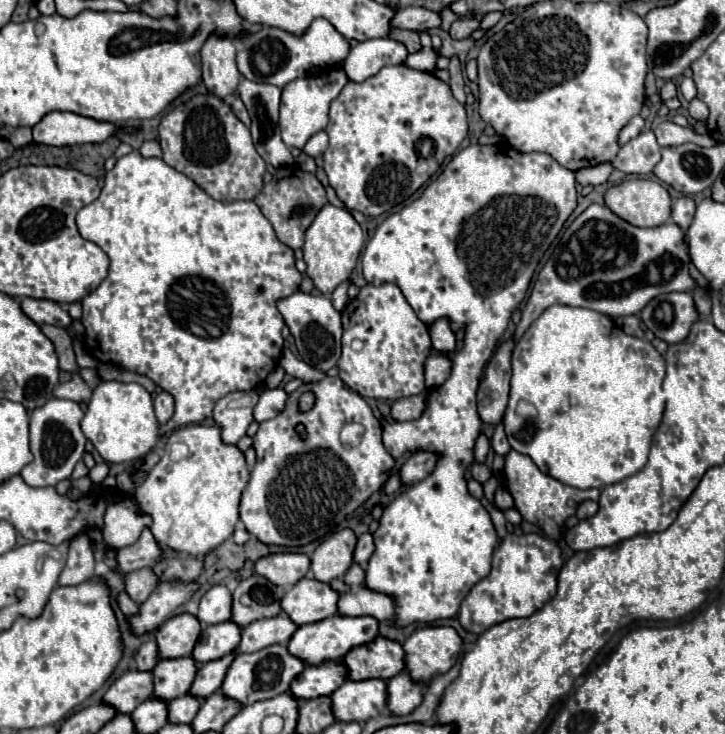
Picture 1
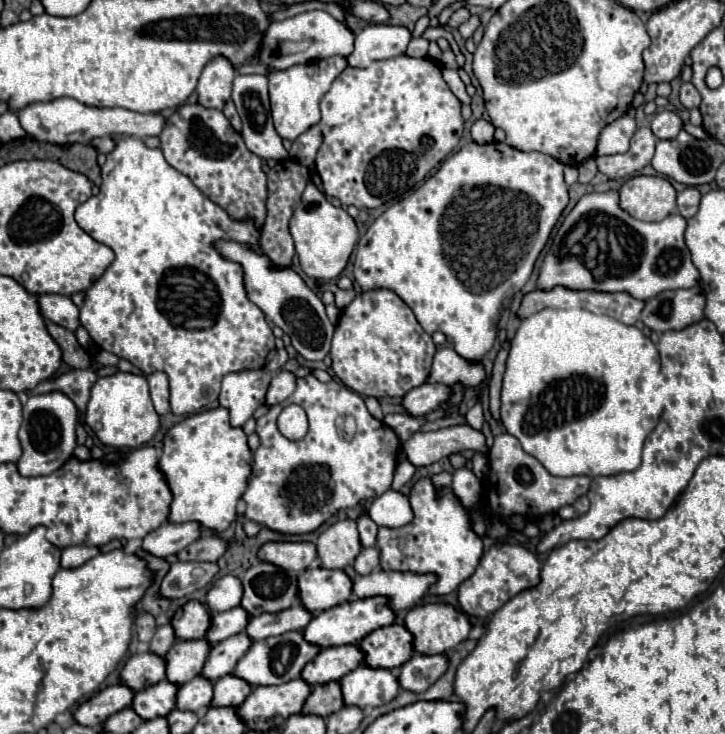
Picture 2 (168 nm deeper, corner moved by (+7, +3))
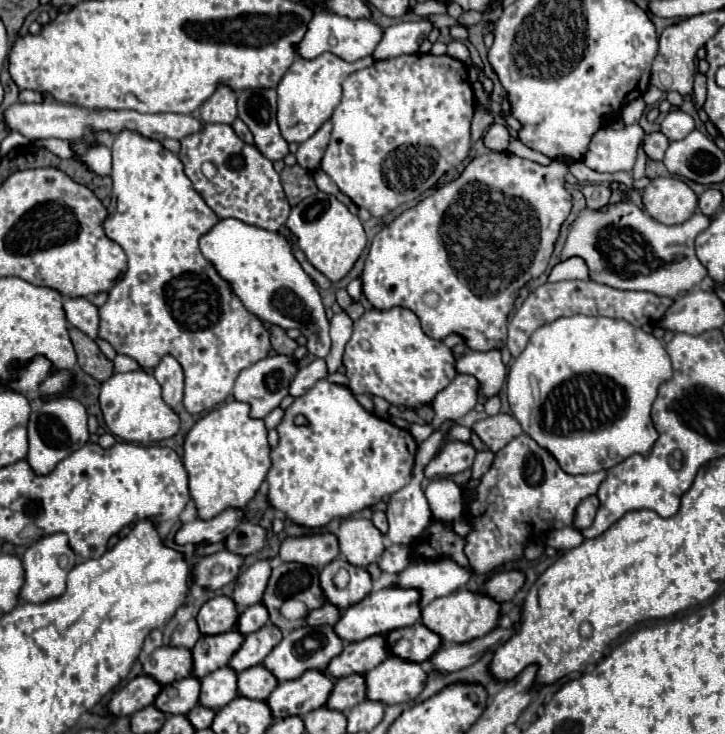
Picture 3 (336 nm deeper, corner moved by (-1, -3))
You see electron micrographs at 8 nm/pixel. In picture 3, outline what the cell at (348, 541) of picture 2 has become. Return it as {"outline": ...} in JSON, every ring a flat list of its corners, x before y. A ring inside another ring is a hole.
{"outline":[[366,518,342,520,336,538,342,558,358,568,366,568,368,564,376,562,384,552,384,536]]}

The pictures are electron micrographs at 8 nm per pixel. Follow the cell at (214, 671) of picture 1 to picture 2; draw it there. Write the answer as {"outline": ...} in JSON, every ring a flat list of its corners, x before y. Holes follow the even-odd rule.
{"outline":[[234,634,210,648,208,660,204,664,202,676,210,680,218,680,226,674,232,674,236,668,236,662,248,652,252,640,248,634]]}

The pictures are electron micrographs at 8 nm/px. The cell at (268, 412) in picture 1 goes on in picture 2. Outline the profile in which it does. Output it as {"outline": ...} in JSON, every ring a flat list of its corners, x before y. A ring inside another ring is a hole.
{"outline":[[288,370,278,372,272,378,272,382,270,382,270,390,266,394,266,404,274,406,274,404,286,400,294,392,294,388,296,388,296,376,294,376,294,372,288,372]]}

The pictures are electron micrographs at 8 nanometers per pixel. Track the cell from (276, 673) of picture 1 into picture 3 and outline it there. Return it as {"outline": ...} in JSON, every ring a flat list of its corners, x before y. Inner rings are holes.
{"outline":[[302,626,302,628,292,630,288,636,284,636,282,642,266,656,266,660,262,664,274,674,274,678,278,682,296,680,306,670,324,670,326,664,342,652,342,646,344,646,344,642,334,634,332,626,316,626,316,628]]}

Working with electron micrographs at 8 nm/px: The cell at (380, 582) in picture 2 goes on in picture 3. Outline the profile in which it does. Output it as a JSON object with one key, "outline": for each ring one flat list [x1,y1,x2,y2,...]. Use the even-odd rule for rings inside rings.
{"outline":[[440,558,440,560,434,560,432,564,428,562,418,562,418,564,412,564,410,568,402,570,394,582,394,586,402,586,402,588,418,588,420,592,420,608,424,608,426,604,430,604,432,600,440,598,440,596,448,596,460,588,464,588,464,584,468,582,470,578,470,572,464,570,462,566,458,566,456,562,448,560,448,558]]}

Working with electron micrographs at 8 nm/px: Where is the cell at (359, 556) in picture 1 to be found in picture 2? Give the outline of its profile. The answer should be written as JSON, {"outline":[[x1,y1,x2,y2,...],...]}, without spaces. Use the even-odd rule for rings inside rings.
{"outline":[[362,514,362,516,358,518,358,532,360,532,360,542,362,542,362,546,374,546,374,544,376,544,378,524,376,524,368,514]]}

